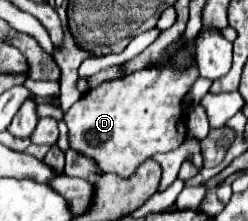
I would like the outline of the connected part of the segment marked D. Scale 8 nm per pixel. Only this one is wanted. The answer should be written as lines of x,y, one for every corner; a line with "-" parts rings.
193,61
185,71
165,65
135,71
123,79
103,81
63,113
69,129
69,147
91,157
103,173
117,173
129,179
155,153
167,153
183,143
187,127
181,103
197,77
199,71

